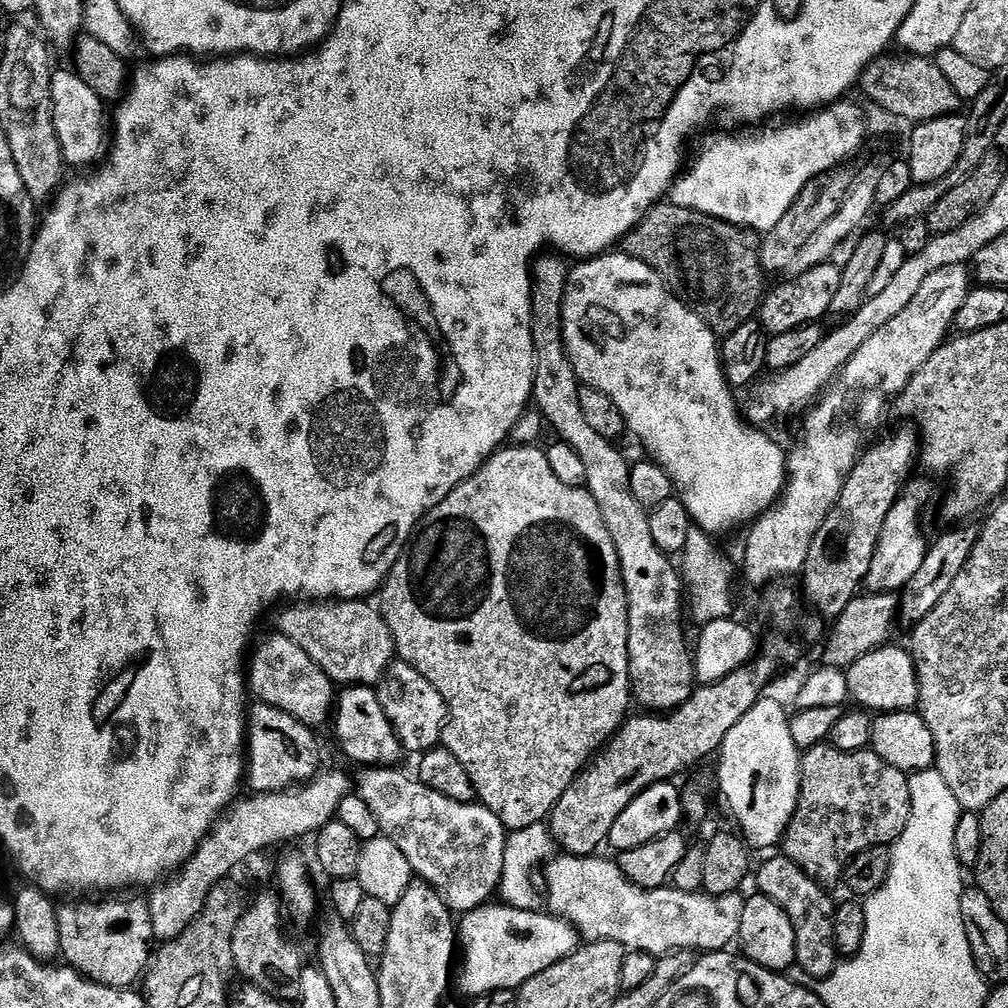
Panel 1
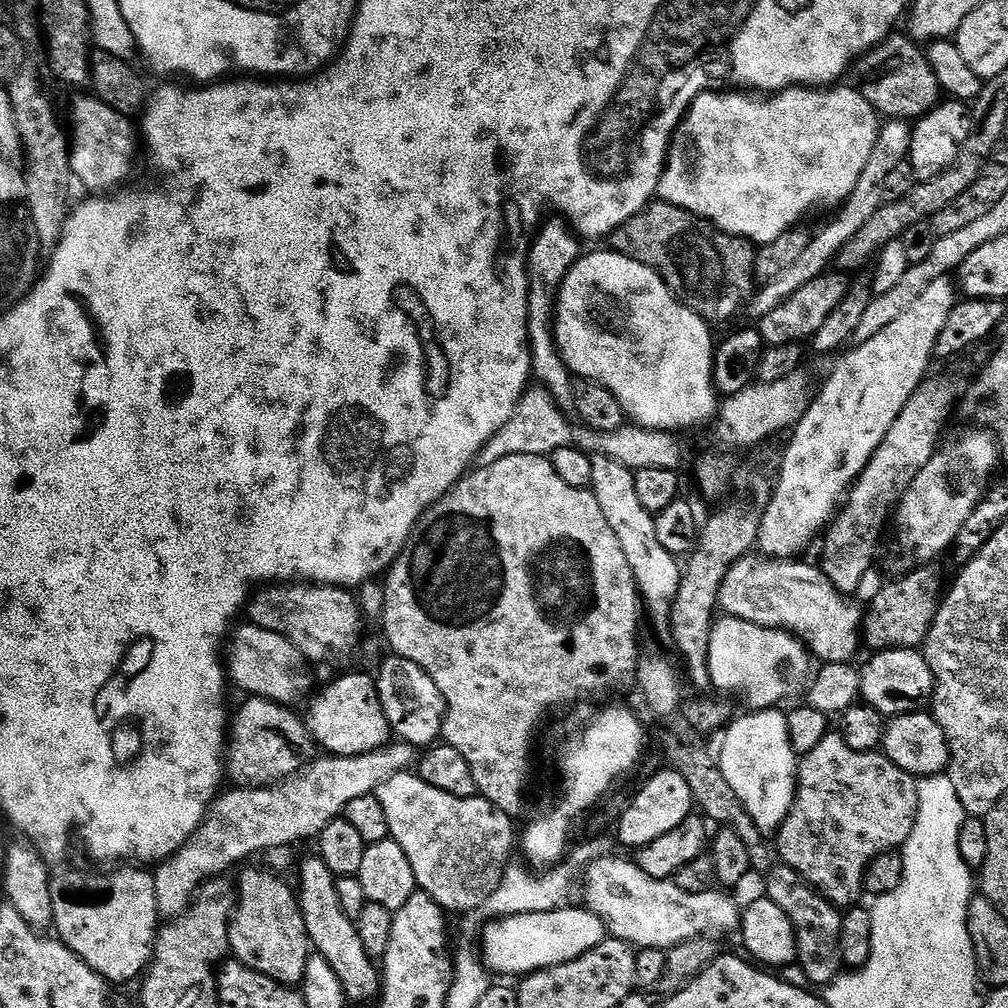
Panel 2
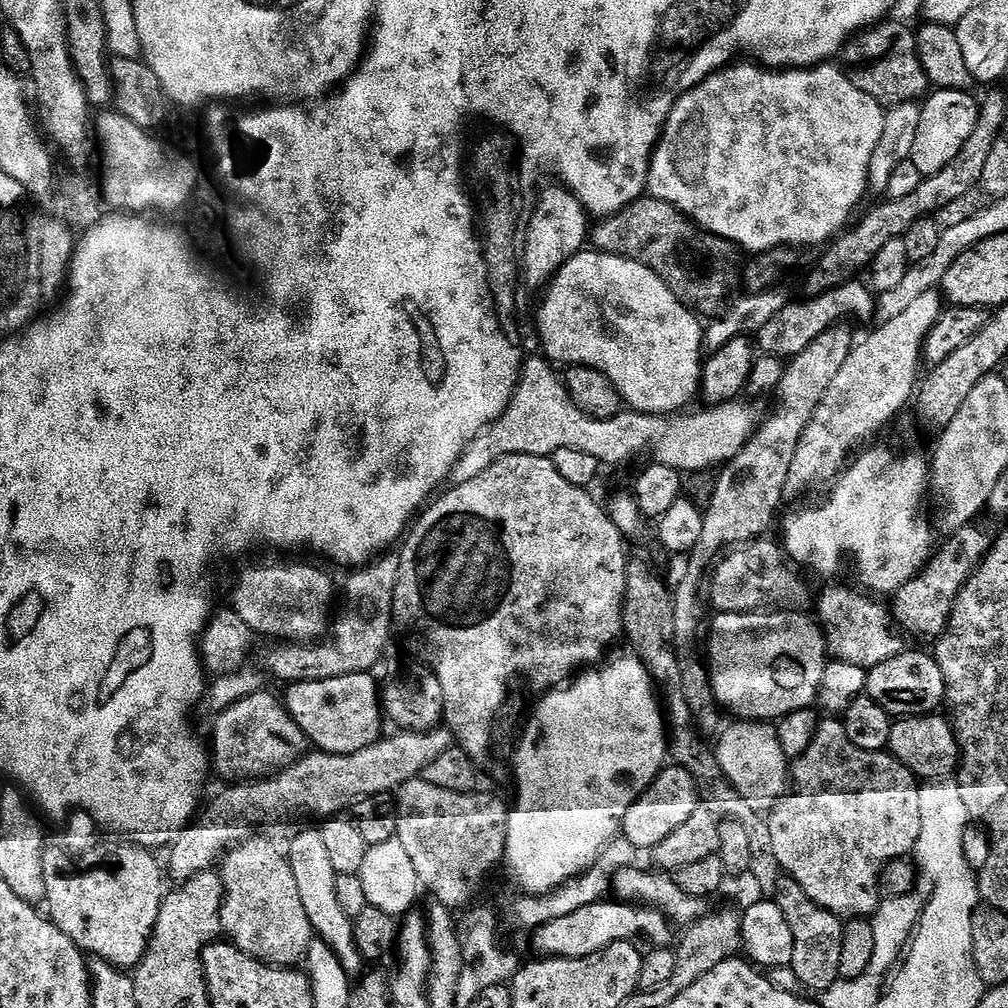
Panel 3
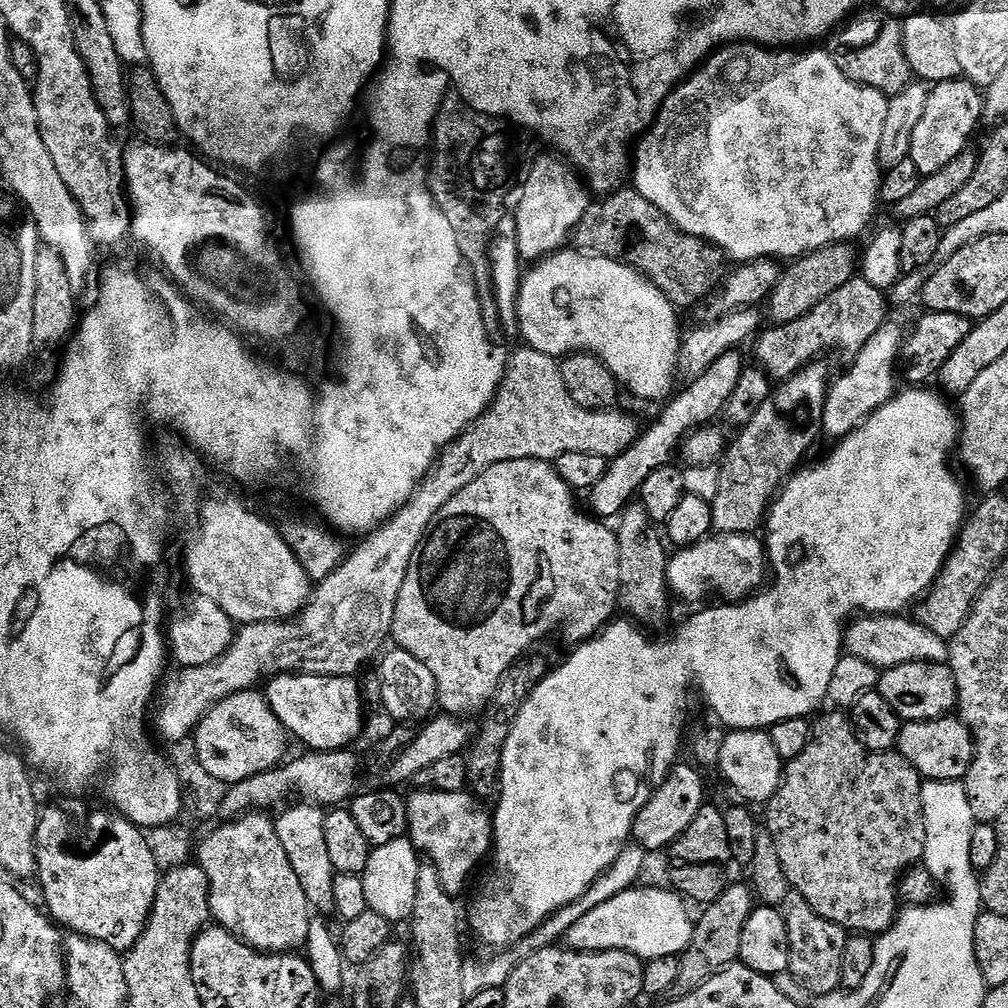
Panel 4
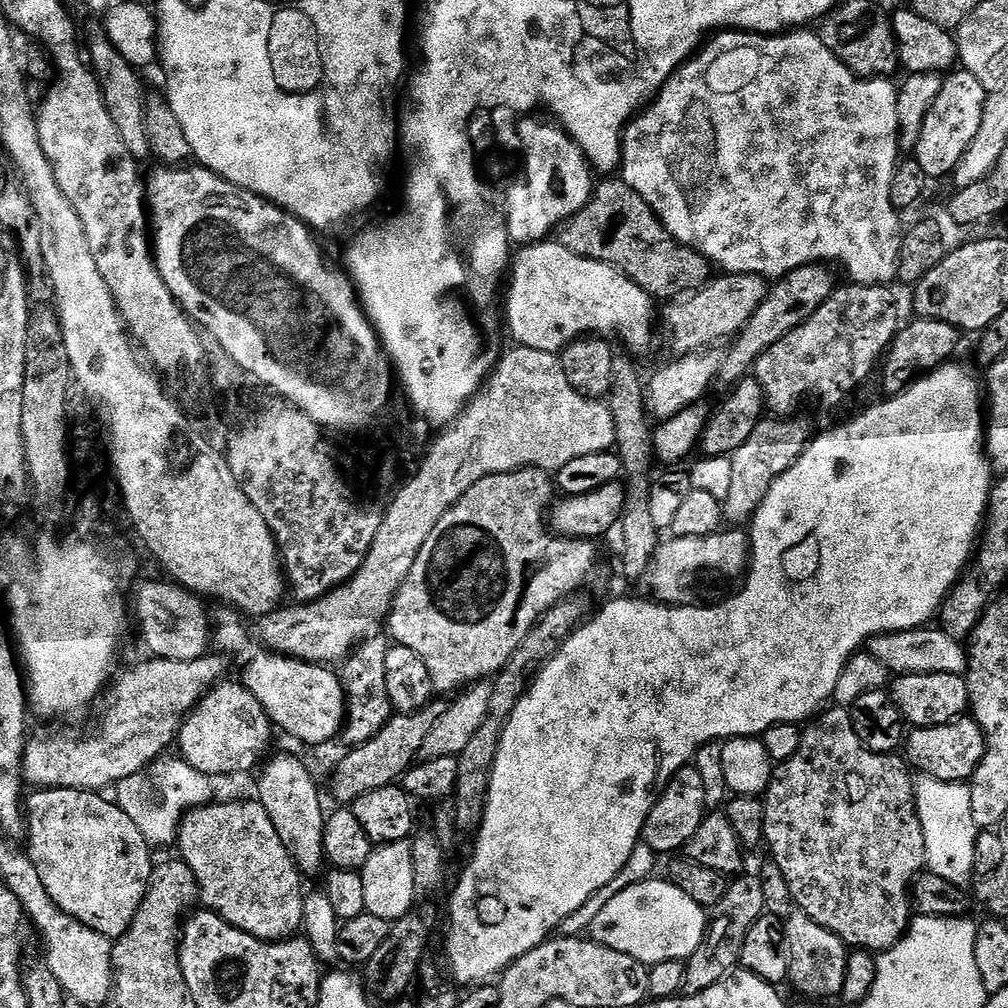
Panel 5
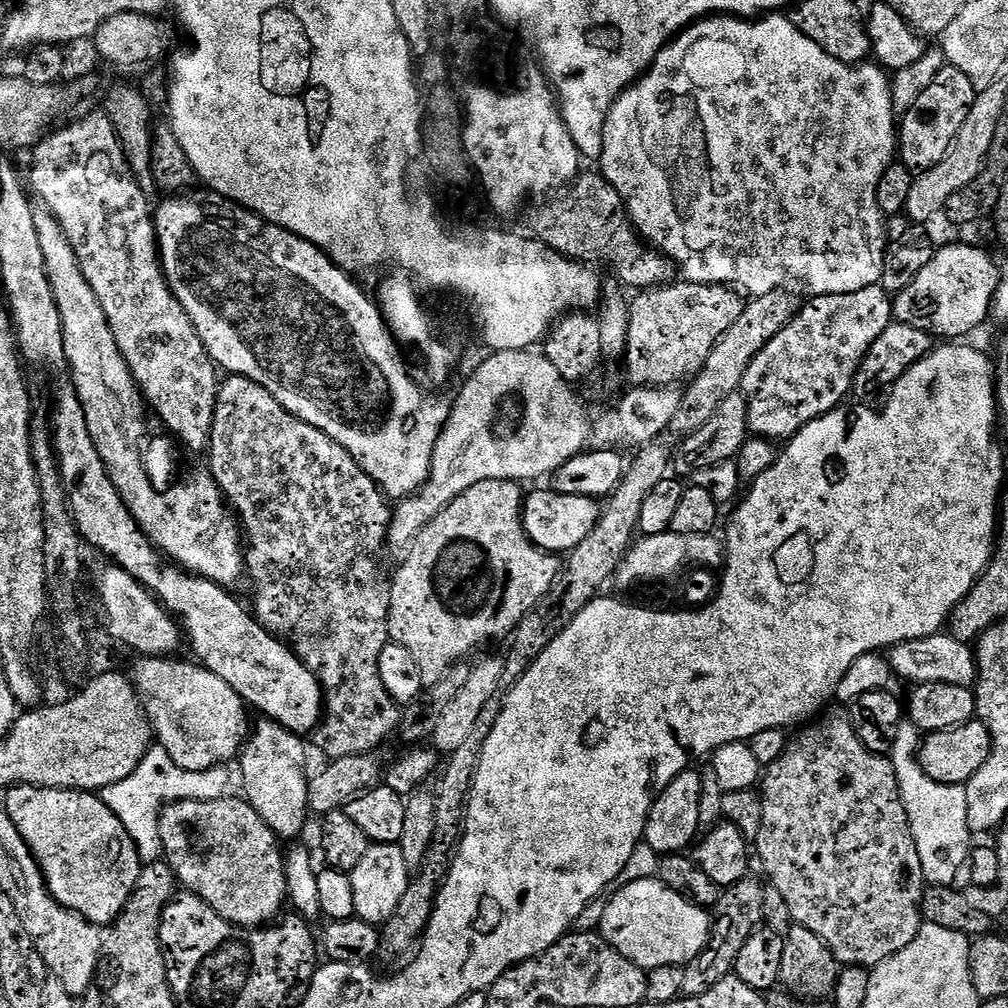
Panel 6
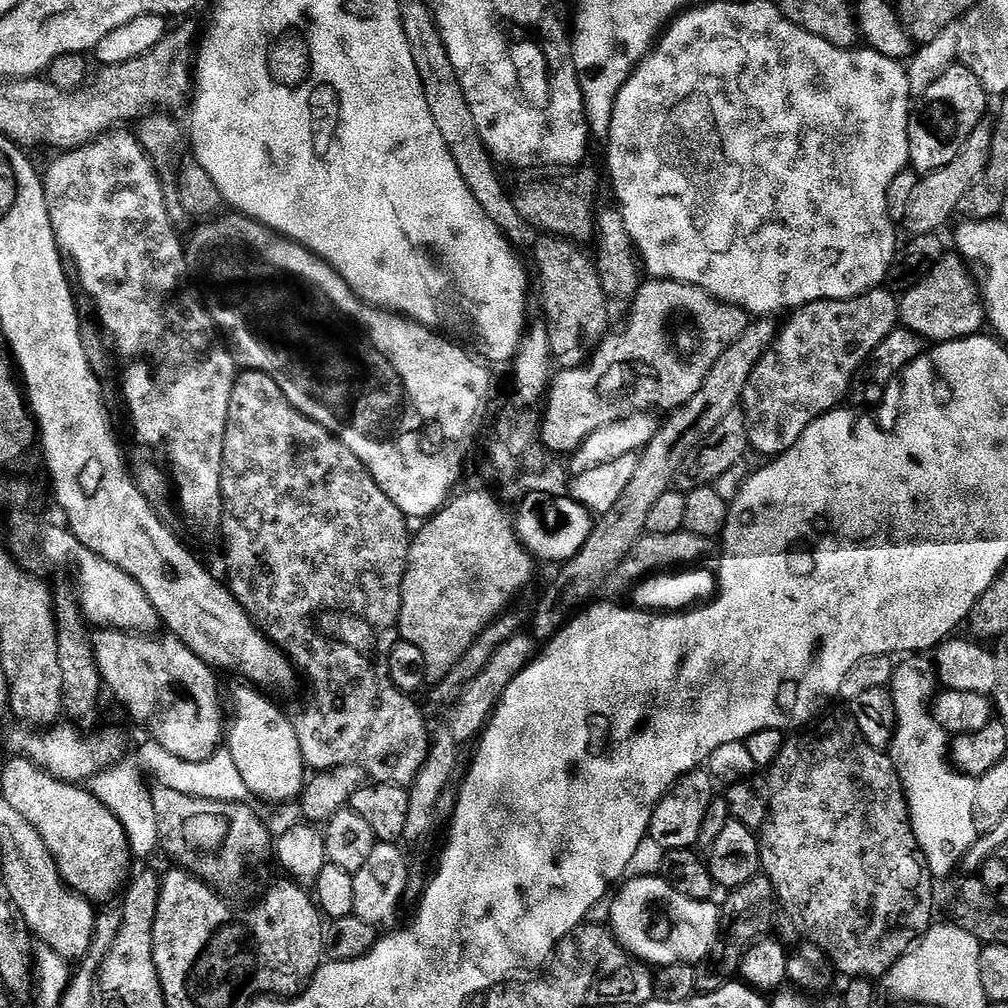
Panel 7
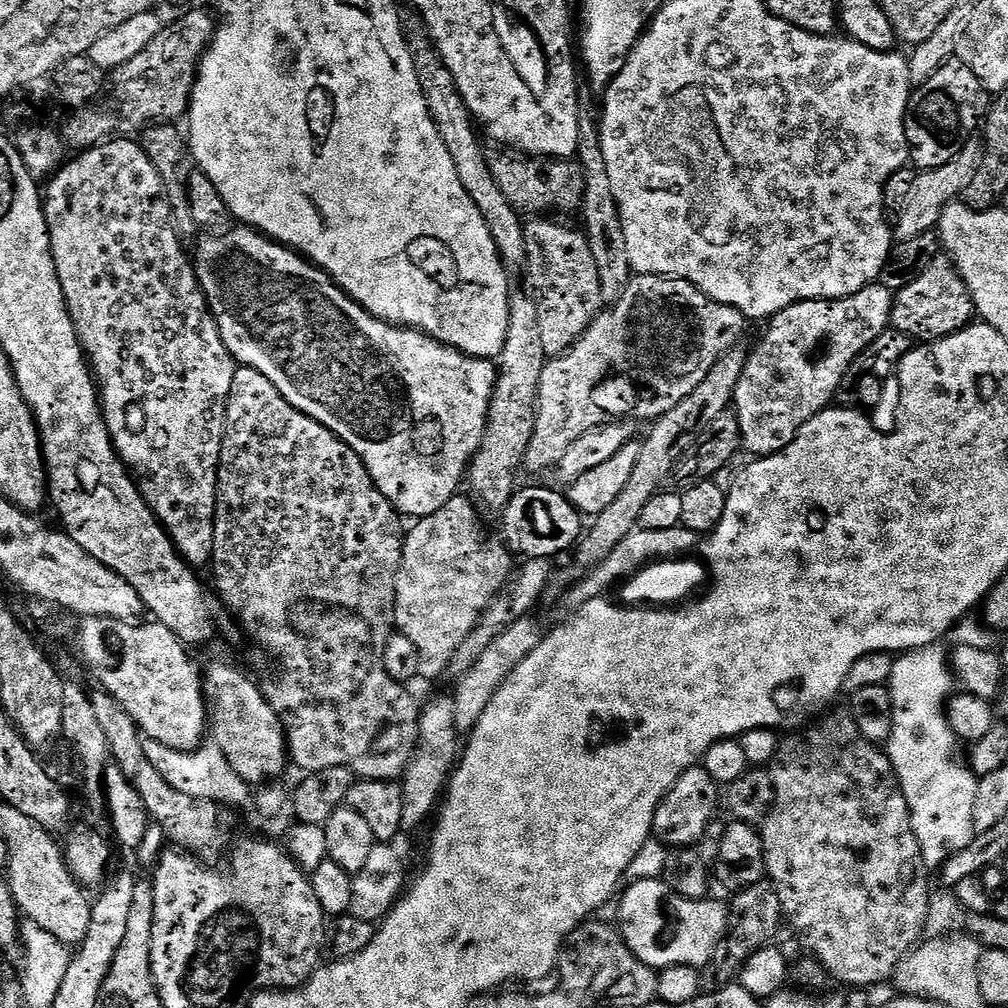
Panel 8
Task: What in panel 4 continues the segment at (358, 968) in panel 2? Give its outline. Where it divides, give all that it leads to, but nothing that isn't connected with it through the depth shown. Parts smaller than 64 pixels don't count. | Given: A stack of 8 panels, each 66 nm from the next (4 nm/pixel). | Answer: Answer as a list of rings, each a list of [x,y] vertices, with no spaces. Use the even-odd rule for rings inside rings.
[[[296,802],[288,807],[285,807],[285,812],[274,820],[278,842],[282,842],[286,858],[290,858],[294,874],[298,874],[298,883],[302,886],[309,905],[317,913],[331,913],[335,906],[334,882],[337,873],[334,870],[334,862],[330,862],[330,853],[326,851],[325,809],[307,802]],[[292,806],[293,808],[288,808]]]

